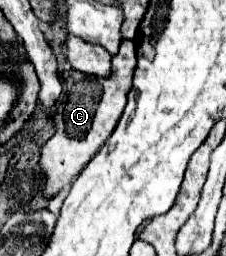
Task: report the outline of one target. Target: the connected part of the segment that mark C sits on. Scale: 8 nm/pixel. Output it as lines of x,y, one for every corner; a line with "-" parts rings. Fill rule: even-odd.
123,41
119,53
113,57
111,77
89,77
79,71
65,73
63,101
59,103
55,125
57,133
43,145
41,173
45,175
45,197
57,195
63,187
73,183
81,169
91,161
101,143
113,133
127,101
129,85
133,81
133,69
137,67
137,51
133,41

